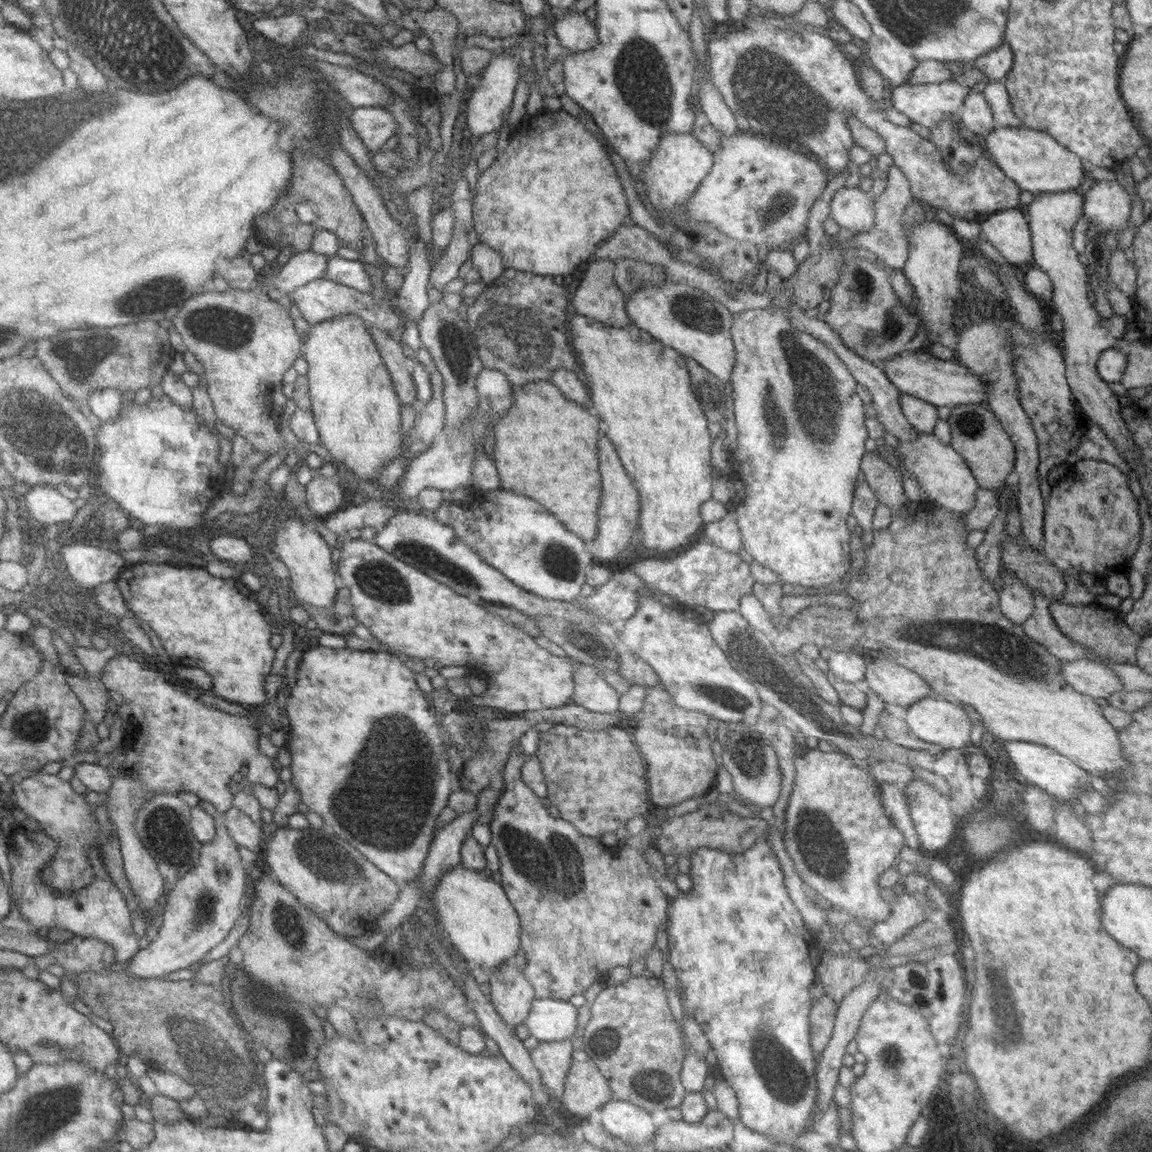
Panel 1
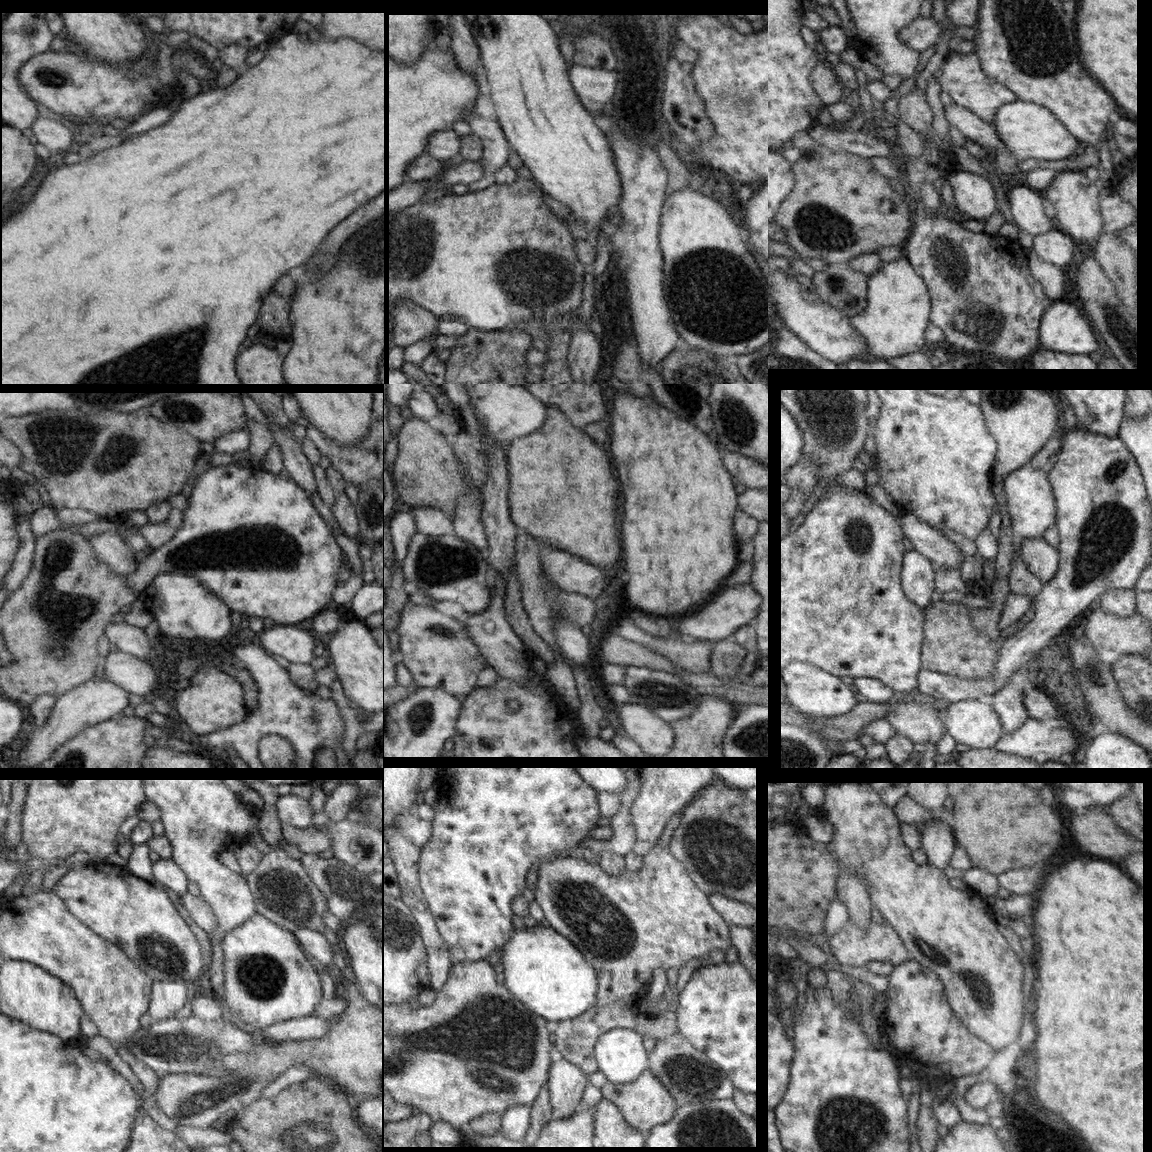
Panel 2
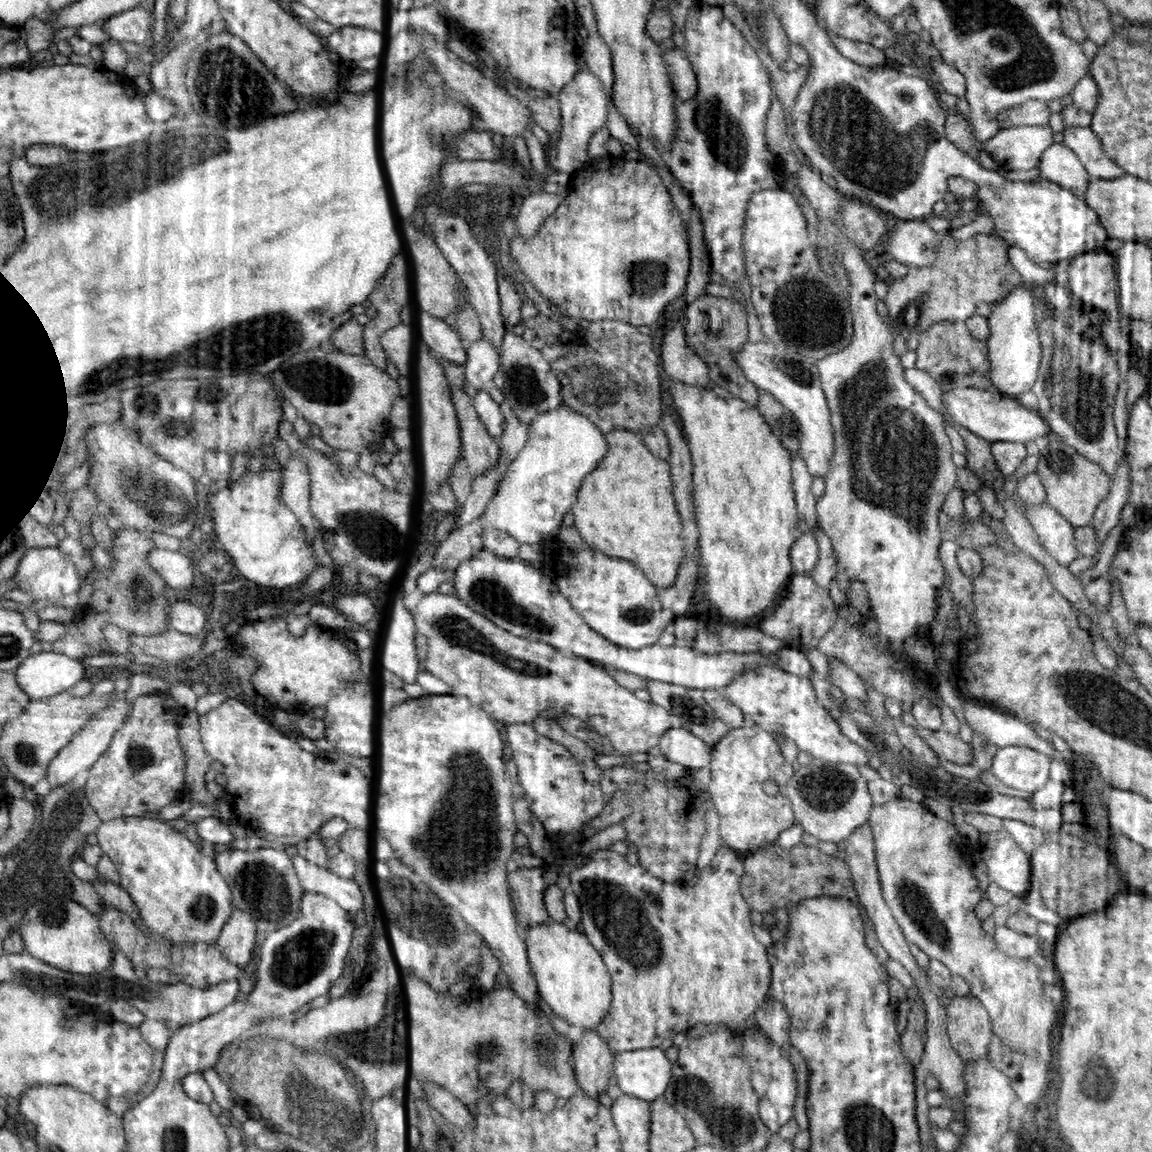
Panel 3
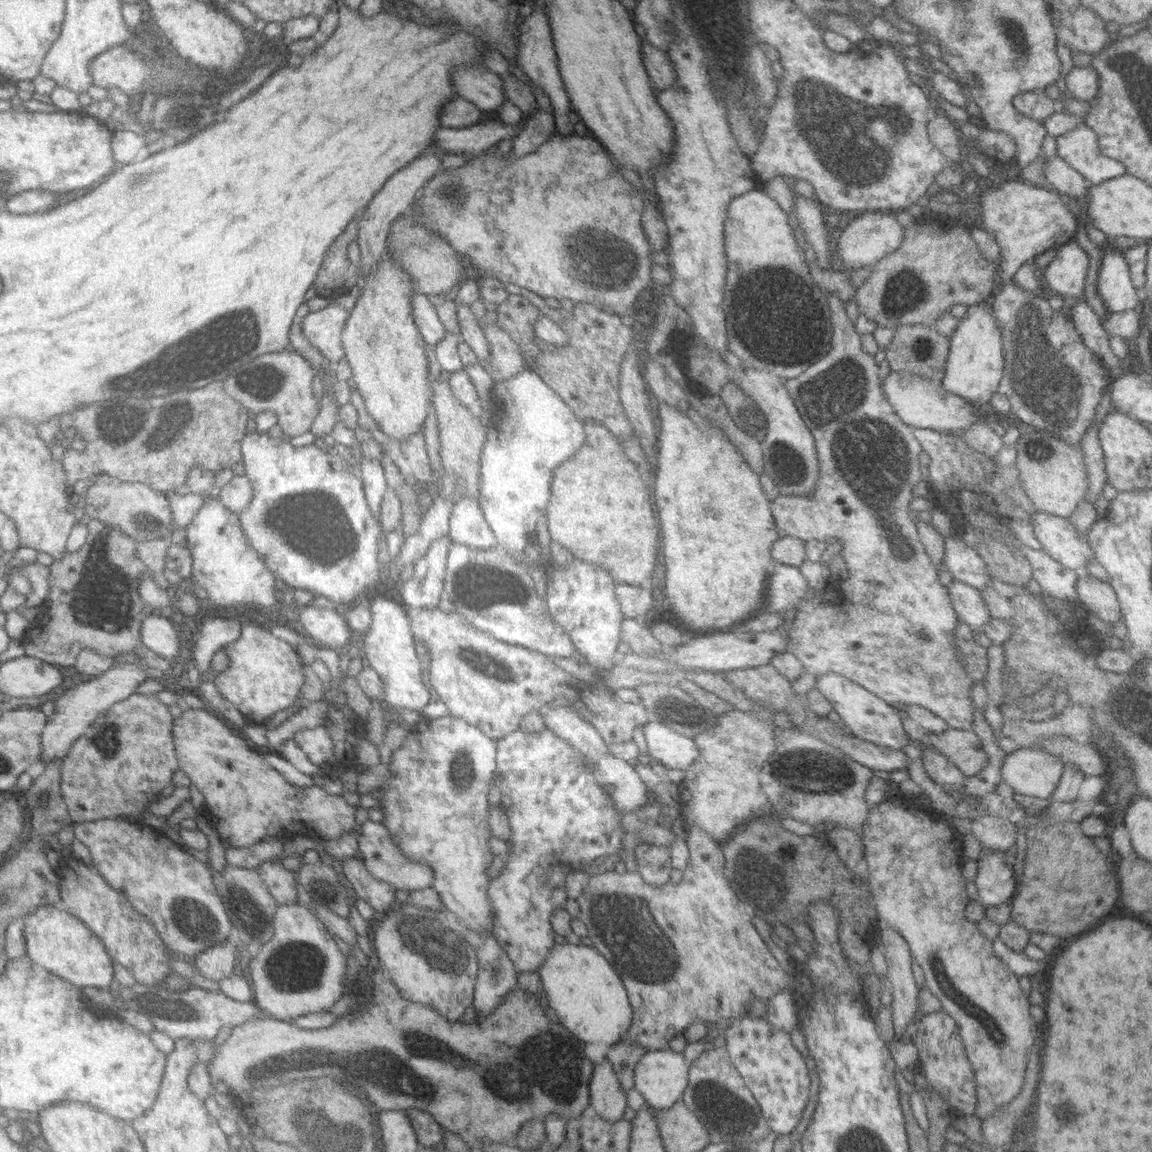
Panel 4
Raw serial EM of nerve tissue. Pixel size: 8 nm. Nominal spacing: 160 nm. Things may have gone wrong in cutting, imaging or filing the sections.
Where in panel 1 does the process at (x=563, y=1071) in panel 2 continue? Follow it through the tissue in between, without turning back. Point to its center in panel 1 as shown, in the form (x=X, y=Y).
(x=512, y=995)

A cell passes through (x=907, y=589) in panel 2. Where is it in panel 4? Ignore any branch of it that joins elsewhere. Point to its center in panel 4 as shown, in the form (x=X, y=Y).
(x=969, y=603)

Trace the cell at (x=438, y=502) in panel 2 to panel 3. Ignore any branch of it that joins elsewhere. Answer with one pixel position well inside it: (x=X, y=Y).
(x=481, y=450)

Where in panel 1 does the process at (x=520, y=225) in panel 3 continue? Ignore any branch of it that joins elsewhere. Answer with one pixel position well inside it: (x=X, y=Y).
(x=448, y=268)

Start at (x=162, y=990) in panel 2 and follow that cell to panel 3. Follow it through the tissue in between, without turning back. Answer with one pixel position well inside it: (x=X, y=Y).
(x=239, y=936)

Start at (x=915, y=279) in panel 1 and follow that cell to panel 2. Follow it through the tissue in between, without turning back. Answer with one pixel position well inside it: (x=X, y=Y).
(x=898, y=312)

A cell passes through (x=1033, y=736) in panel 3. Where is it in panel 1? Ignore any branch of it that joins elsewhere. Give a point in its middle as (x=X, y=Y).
(x=896, y=686)

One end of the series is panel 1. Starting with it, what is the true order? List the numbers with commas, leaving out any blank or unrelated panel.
1, 3, 4, 2

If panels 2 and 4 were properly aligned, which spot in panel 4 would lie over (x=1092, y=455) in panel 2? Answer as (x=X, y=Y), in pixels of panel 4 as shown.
(x=1143, y=509)

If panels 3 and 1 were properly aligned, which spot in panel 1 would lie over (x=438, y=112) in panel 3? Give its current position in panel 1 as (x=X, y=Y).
(x=372, y=66)

